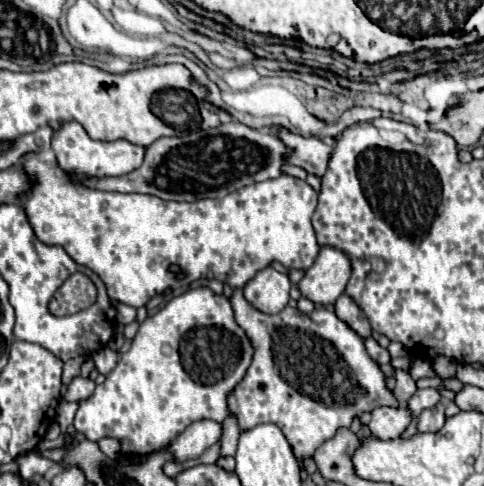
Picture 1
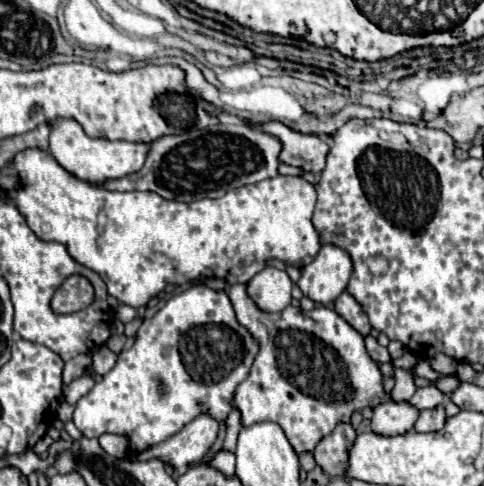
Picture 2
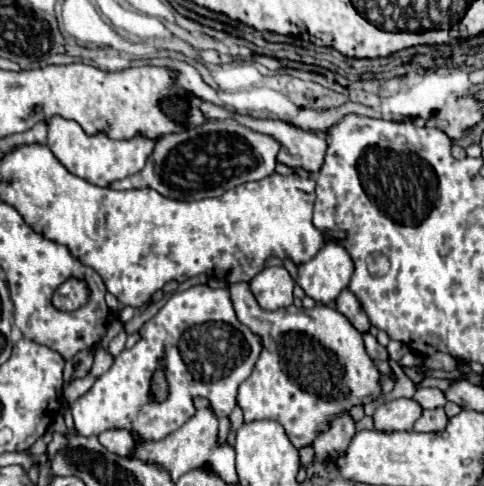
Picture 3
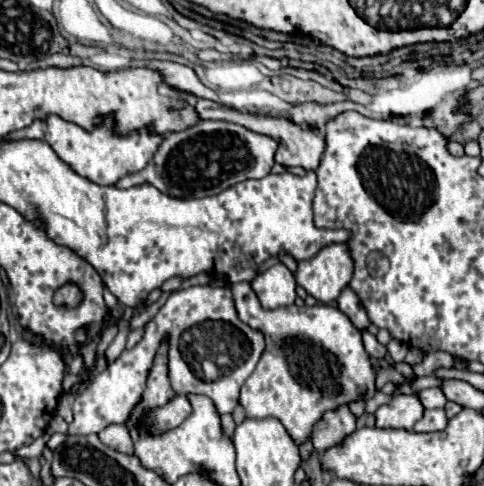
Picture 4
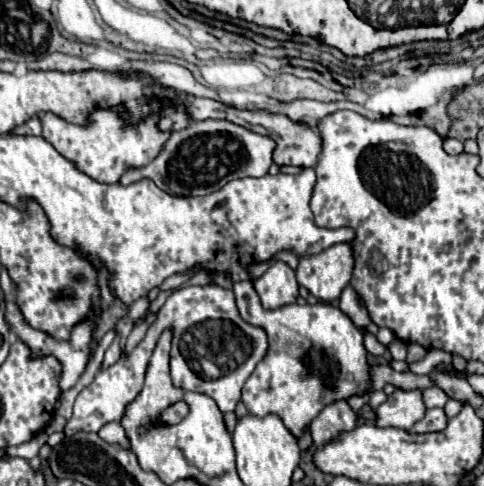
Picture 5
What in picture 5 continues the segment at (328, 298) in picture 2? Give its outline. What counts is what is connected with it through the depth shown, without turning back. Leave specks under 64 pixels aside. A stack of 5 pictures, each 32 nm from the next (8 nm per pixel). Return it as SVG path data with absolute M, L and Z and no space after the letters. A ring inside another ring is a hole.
M334 244L298 262L298 284L322 302L332 302L352 278L354 258L350 244Z

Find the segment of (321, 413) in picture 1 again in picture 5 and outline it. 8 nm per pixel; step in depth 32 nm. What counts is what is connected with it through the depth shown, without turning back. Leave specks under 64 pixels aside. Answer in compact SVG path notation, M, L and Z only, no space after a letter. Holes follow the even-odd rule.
M250 280L236 282L232 290L242 320L264 328L268 334L268 352L242 388L242 402L252 416L280 416L298 440L324 404L370 392L372 376L362 332L342 310L330 304L290 304L278 310L264 310Z

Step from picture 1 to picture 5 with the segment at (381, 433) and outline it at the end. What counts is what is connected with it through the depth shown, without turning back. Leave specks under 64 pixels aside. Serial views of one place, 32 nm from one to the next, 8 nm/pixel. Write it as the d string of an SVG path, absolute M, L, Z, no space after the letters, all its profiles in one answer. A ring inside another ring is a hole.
M396 388L384 404L376 410L376 426L380 428L402 428L410 430L418 420L424 418L426 406L422 402L420 390L402 390Z

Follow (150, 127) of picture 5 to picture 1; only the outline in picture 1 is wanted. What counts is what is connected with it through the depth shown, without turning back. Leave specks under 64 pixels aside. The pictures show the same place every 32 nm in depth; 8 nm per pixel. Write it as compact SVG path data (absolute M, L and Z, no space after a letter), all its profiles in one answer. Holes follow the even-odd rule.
M78 122L62 124L52 138L52 150L56 152L58 166L66 172L78 172L80 176L124 176L136 168L140 168L144 160L144 148L136 146L128 140L116 142L98 142L92 140Z

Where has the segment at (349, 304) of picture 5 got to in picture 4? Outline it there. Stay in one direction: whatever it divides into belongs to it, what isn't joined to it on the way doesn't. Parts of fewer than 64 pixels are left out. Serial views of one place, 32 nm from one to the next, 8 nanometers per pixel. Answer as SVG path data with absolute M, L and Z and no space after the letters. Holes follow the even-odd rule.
M344 288L342 294L338 296L338 310L344 312L358 330L366 330L370 326L366 310L362 308L358 296L350 288Z

